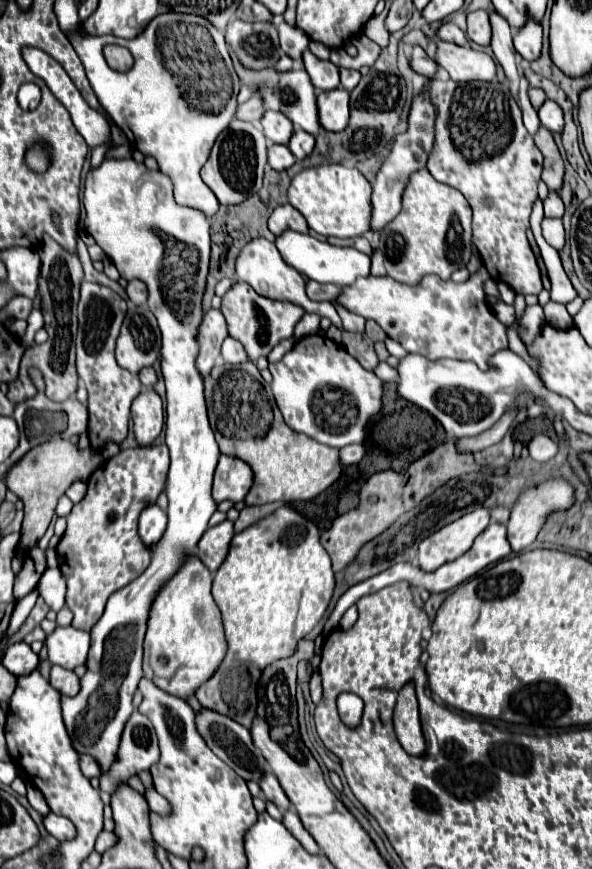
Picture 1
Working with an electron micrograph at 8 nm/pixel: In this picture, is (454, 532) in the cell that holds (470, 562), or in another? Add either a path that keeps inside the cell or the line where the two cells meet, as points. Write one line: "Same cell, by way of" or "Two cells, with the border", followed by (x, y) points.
Two cells, with the border (416, 565), (423, 571), (432, 573), (445, 565), (445, 563), (458, 559), (461, 555), (469, 552), (476, 538), (492, 522)

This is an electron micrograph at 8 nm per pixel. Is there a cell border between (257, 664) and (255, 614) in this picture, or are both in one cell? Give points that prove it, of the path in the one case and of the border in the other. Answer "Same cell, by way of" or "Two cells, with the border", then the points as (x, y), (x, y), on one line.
Same cell, by way of (258, 653)

